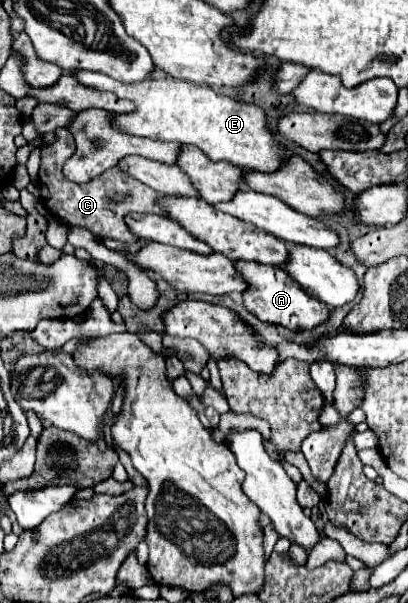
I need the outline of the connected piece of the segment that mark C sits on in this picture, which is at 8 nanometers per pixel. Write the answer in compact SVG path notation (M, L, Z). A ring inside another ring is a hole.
M62 128L56 130L58 140L52 146L42 146L42 164L40 164L40 190L42 190L42 202L44 206L58 216L60 220L64 220L68 226L82 226L88 228L90 232L94 232L96 238L106 240L118 240L118 242L136 242L138 238L130 232L130 228L126 226L126 214L130 212L156 212L156 214L164 214L166 210L162 210L162 206L158 206L158 200L162 198L162 194L158 194L156 190L150 190L146 184L138 182L136 178L128 176L126 172L118 170L118 168L110 168L106 172L102 172L98 178L90 180L88 184L74 184L70 182L64 174L62 174L62 166L66 162L66 158L70 158L74 154L74 136ZM114 194L128 194L128 198L120 204L110 202L108 198Z

